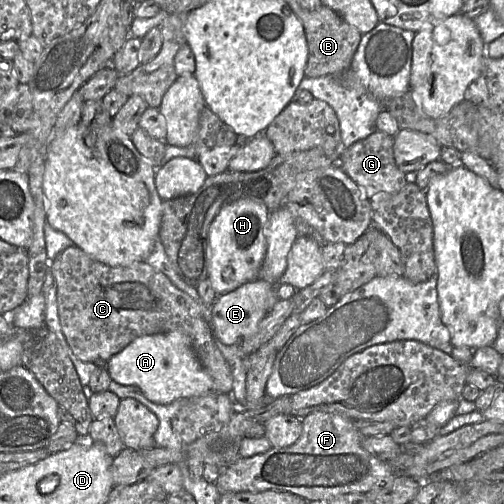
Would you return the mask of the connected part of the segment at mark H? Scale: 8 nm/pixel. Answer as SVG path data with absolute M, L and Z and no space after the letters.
M240 199L222 207L212 221L208 234L208 278L217 296L232 292L259 278L259 270L267 253L264 230L269 214L270 211L264 204Z

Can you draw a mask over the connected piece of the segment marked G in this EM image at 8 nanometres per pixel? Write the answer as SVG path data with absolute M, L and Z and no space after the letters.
M375 131L368 137L344 148L337 165L371 198L378 192L397 193L407 183L405 173L396 165L393 153L394 136Z

